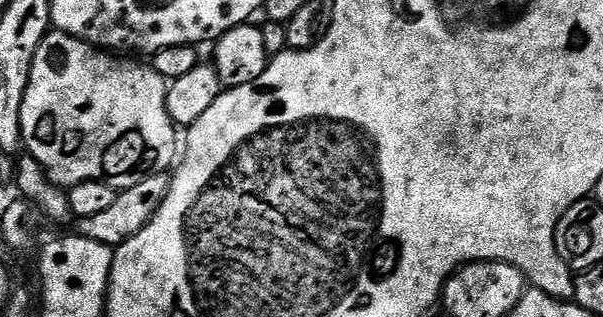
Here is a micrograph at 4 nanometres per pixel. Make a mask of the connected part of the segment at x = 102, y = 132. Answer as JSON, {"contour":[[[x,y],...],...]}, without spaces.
{"contour":[[[50,30],[45,41],[41,41],[41,49],[37,49],[37,57],[33,57],[33,69],[29,73],[29,89],[25,89],[25,101],[21,107],[21,129],[23,130],[23,146],[26,154],[32,155],[42,167],[47,170],[47,176],[58,183],[64,189],[76,187],[78,183],[87,181],[101,181],[114,187],[116,192],[127,191],[133,185],[141,185],[151,175],[161,175],[168,170],[171,162],[177,159],[177,147],[175,151],[175,134],[177,128],[172,123],[167,112],[167,88],[168,80],[162,79],[155,71],[154,66],[143,63],[134,63],[131,57],[116,57],[112,52],[98,47],[92,47],[90,43],[81,41],[72,35],[66,35],[64,31]]]}

